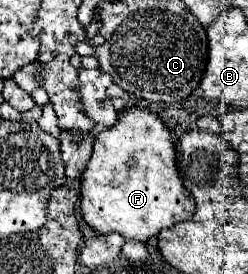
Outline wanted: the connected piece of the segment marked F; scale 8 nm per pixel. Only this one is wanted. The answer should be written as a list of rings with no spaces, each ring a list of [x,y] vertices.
[[[123,108],[117,122],[95,136],[93,154],[81,182],[83,220],[99,234],[119,232],[123,238],[147,242],[163,228],[193,216],[191,192],[183,186],[175,162],[175,144],[163,120],[143,108]]]

